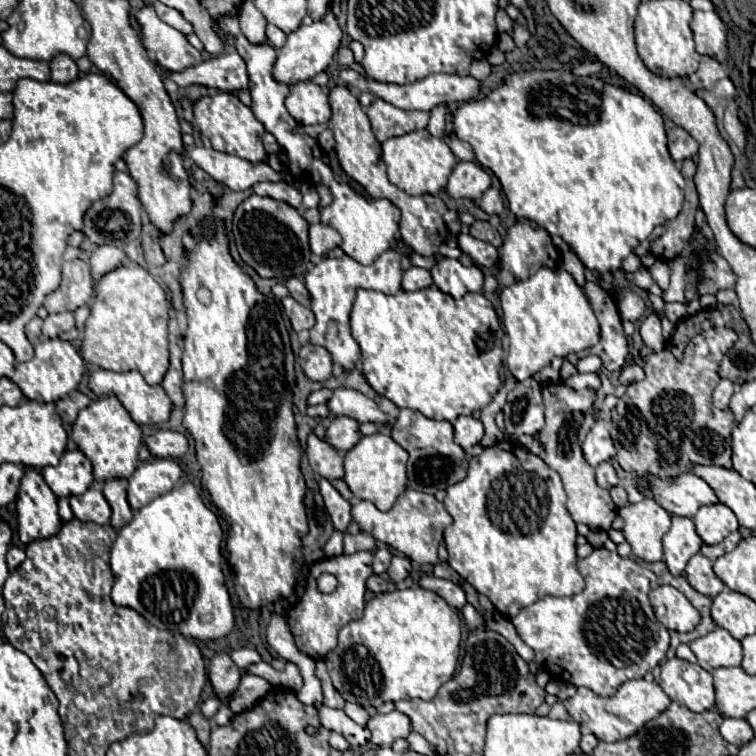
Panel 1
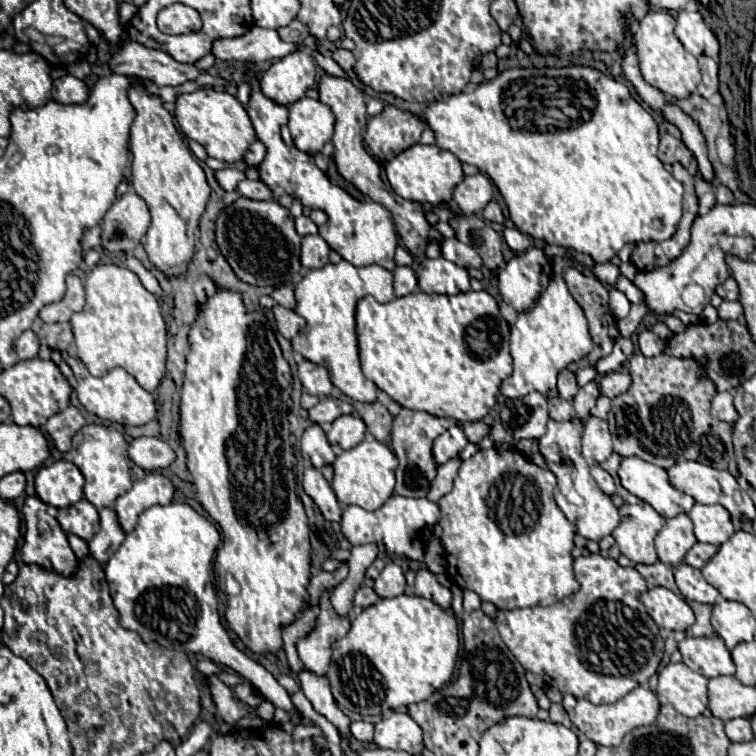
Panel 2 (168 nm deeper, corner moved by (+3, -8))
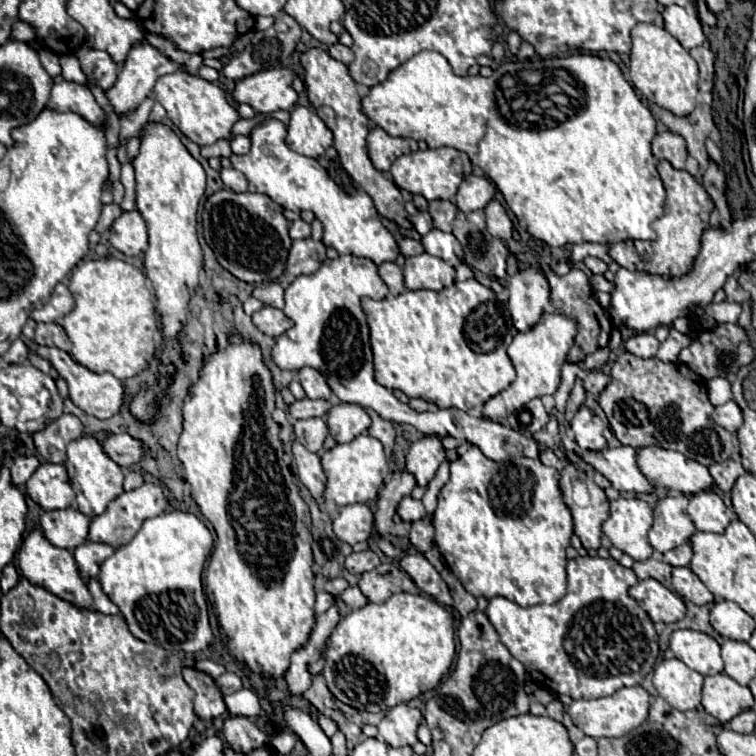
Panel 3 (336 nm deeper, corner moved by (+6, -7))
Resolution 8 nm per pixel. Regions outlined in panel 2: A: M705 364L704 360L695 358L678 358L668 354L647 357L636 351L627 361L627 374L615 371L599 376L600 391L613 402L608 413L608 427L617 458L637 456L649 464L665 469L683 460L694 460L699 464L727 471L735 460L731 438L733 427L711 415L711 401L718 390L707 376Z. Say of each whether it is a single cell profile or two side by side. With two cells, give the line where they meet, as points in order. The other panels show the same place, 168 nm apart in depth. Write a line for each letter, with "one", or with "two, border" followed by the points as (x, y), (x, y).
A: two, border (628, 372), (631, 379), (630, 386), (612, 399)

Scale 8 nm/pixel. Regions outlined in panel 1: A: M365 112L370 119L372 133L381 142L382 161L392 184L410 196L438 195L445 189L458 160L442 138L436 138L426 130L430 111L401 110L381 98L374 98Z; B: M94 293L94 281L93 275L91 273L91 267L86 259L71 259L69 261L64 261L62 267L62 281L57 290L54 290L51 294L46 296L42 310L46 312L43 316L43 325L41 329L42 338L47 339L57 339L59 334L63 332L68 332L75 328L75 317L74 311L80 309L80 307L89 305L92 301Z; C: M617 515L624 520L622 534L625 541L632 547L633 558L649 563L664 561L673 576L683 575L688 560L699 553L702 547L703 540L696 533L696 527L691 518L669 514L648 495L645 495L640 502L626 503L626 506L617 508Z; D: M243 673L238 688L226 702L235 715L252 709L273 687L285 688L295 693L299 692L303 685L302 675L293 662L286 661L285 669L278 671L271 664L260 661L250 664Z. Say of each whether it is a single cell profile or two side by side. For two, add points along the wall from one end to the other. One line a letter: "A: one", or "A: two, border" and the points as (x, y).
A: two, border (425, 129), (414, 129), (385, 139), (381, 143)
B: two, border (46, 313), (66, 310), (73, 313)
C: two, border (671, 515), (669, 528), (661, 538), (663, 560)
D: two, border (244, 674), (248, 672), (259, 675), (273, 686)

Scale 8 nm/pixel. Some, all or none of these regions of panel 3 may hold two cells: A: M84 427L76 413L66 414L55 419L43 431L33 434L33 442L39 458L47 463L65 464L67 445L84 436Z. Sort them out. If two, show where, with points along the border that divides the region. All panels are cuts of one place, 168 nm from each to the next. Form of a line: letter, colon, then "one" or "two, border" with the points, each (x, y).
A: one

